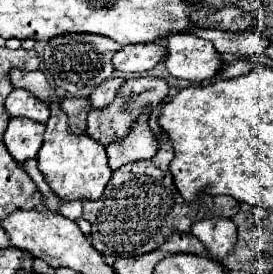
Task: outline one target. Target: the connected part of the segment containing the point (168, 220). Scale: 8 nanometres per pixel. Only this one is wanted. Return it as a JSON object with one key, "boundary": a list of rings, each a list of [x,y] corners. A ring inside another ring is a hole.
{"boundary":[[[162,132],[162,146],[158,148],[156,156],[150,160],[140,160],[122,166],[116,170],[104,190],[104,196],[98,202],[84,200],[84,220],[92,224],[92,246],[102,252],[104,256],[140,256],[160,248],[168,236],[174,232],[192,232],[192,226],[200,220],[200,206],[202,206],[202,220],[204,218],[232,218],[238,212],[238,202],[230,196],[210,198],[204,196],[202,200],[188,204],[176,190],[168,164],[174,158],[172,144]]]}

